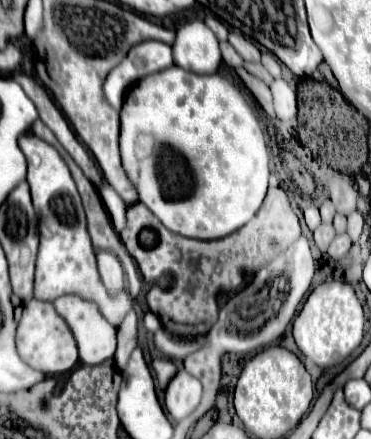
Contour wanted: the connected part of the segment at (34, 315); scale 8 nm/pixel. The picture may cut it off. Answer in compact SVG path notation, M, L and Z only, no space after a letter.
M31 299L23 307L23 317L17 327L17 351L25 363L29 363L33 369L43 371L45 375L65 373L79 363L77 345L71 335L71 329L57 315L57 311L53 309L51 303L39 301L39 299Z

